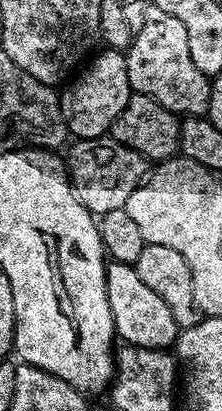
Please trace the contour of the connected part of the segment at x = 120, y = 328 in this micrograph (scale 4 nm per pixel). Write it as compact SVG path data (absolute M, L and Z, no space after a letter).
M110 262L106 265L106 290L108 306L112 310L112 322L119 341L135 344L138 348L170 350L177 345L180 320L172 314L168 302L151 290L136 274L134 265Z

